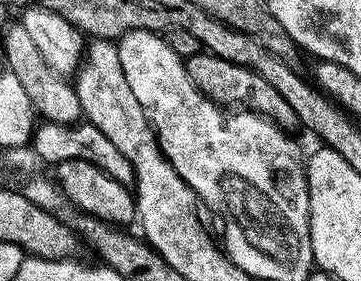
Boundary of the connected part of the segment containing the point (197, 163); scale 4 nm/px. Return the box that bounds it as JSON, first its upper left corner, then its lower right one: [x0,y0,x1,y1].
[116,30,314,264]

